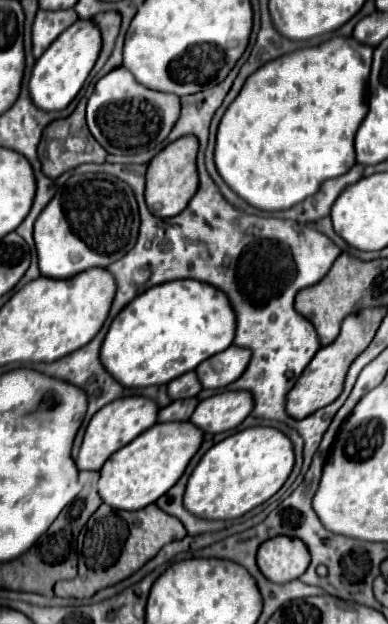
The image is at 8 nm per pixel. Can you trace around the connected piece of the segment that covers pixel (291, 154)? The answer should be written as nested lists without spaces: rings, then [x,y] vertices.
[[[334,36],[320,46],[294,50],[258,68],[218,126],[214,162],[224,182],[260,210],[288,210],[316,194],[324,180],[346,174],[356,164],[354,134],[368,112],[366,82],[370,64],[372,46],[364,46],[352,36]]]

